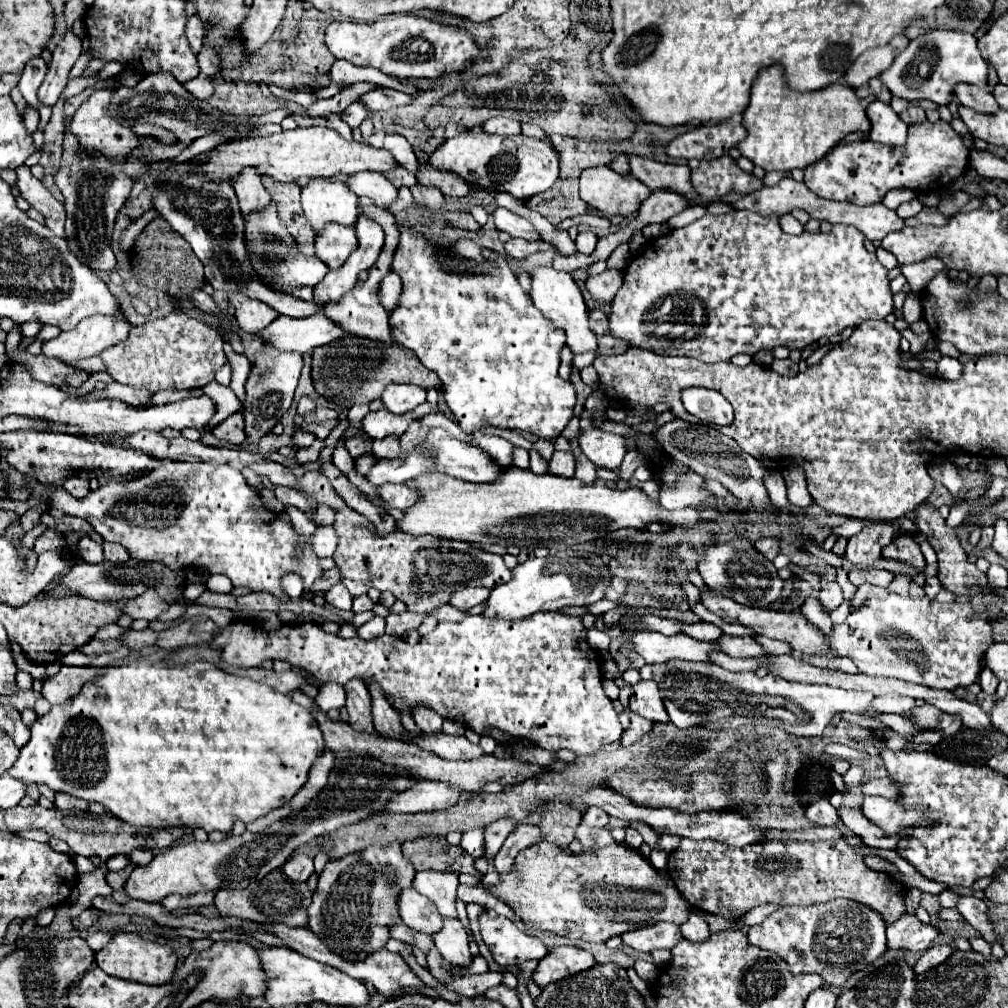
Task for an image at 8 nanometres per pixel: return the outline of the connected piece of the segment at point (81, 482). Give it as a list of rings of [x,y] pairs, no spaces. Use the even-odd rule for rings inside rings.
[[[70,477],[64,481],[62,485],[70,495],[74,497],[86,497],[90,493],[90,485],[88,485],[88,479],[82,479],[82,477]]]

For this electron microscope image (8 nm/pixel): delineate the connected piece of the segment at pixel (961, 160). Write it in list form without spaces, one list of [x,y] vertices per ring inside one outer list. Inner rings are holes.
[[[916,123],[908,129],[908,141],[902,149],[886,147],[884,143],[874,143],[870,139],[844,143],[834,147],[820,163],[806,167],[804,183],[824,199],[850,201],[858,205],[878,203],[884,195],[898,187],[908,187],[912,191],[942,191],[950,187],[968,165],[968,149],[960,133],[956,133],[950,123]]]

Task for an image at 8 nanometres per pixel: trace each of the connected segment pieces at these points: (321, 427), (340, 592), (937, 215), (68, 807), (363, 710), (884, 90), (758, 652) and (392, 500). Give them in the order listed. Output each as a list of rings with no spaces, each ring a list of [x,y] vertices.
[[[330,419],[330,421],[324,421],[324,423],[302,423],[302,431],[314,433],[318,439],[326,439],[336,423],[338,423],[336,419]]]
[[[342,583],[330,587],[326,591],[326,603],[340,609],[340,611],[352,611],[352,595],[346,591],[346,587],[342,587]]]
[[[924,207],[916,217],[906,219],[906,225],[944,225],[948,221],[946,215],[942,215],[936,207]]]
[[[55,793],[54,805],[61,811],[66,811],[66,813],[89,810],[89,803],[87,801],[67,793]]]
[[[350,679],[350,683],[344,685],[346,691],[346,709],[350,715],[350,727],[356,731],[368,731],[374,733],[372,725],[372,713],[370,713],[370,693],[366,685],[360,679]]]
[[[874,77],[874,79],[870,79],[866,85],[862,85],[862,87],[858,87],[856,89],[856,95],[858,97],[868,97],[868,95],[874,95],[878,101],[884,101],[884,103],[890,103],[890,91],[888,91],[888,87],[878,79],[878,77]]]
[[[722,635],[718,641],[718,647],[728,653],[730,657],[764,657],[766,653],[752,637],[734,637],[734,635]]]
[[[382,483],[376,487],[378,499],[394,509],[406,511],[412,507],[412,503],[418,501],[418,489],[408,487],[406,483]]]

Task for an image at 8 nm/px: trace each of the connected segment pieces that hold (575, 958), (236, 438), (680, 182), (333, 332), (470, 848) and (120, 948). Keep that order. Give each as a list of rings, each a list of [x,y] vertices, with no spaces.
[[[562,945],[552,949],[538,965],[538,969],[534,971],[534,981],[540,987],[546,987],[548,983],[560,981],[568,975],[586,971],[594,965],[594,955],[586,949],[580,947],[572,947],[572,945]]]
[[[242,413],[230,415],[226,421],[222,421],[218,427],[212,429],[214,437],[224,443],[244,443],[246,441],[246,431],[242,431]]]
[[[628,155],[630,173],[640,179],[646,187],[654,189],[672,189],[684,197],[696,195],[690,187],[690,169],[688,165],[672,165],[672,163],[660,163],[654,159]]]
[[[316,313],[304,319],[280,315],[266,329],[272,329],[272,337],[262,331],[260,339],[272,343],[280,351],[298,351],[298,353],[314,351],[314,347],[332,343],[334,339],[342,339],[348,335],[346,331],[342,331],[342,327],[338,327],[338,323],[330,321],[324,313]]]
[[[484,825],[466,831],[466,833],[462,835],[460,845],[462,845],[462,849],[464,849],[466,853],[470,853],[474,859],[482,859],[482,857],[484,857]]]
[[[118,931],[100,951],[96,951],[96,965],[112,975],[126,981],[138,981],[146,985],[164,985],[172,979],[176,969],[176,955],[170,945],[160,945],[156,941],[148,941],[134,931]]]

